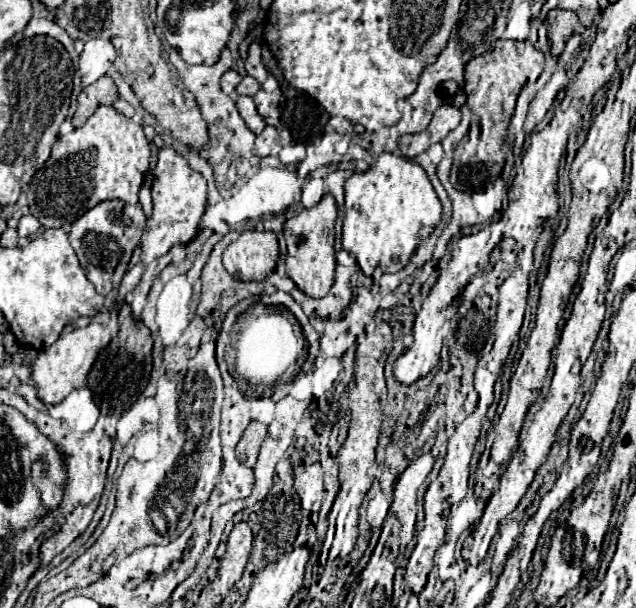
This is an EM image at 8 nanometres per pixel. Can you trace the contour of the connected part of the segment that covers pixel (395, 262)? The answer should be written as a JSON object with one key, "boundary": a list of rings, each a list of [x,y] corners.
{"boundary":[[[382,153],[364,173],[354,173],[344,183],[344,227],[342,247],[356,257],[364,275],[380,279],[384,273],[396,273],[406,267],[412,251],[422,245],[440,221],[442,205],[426,175],[412,159]]]}

